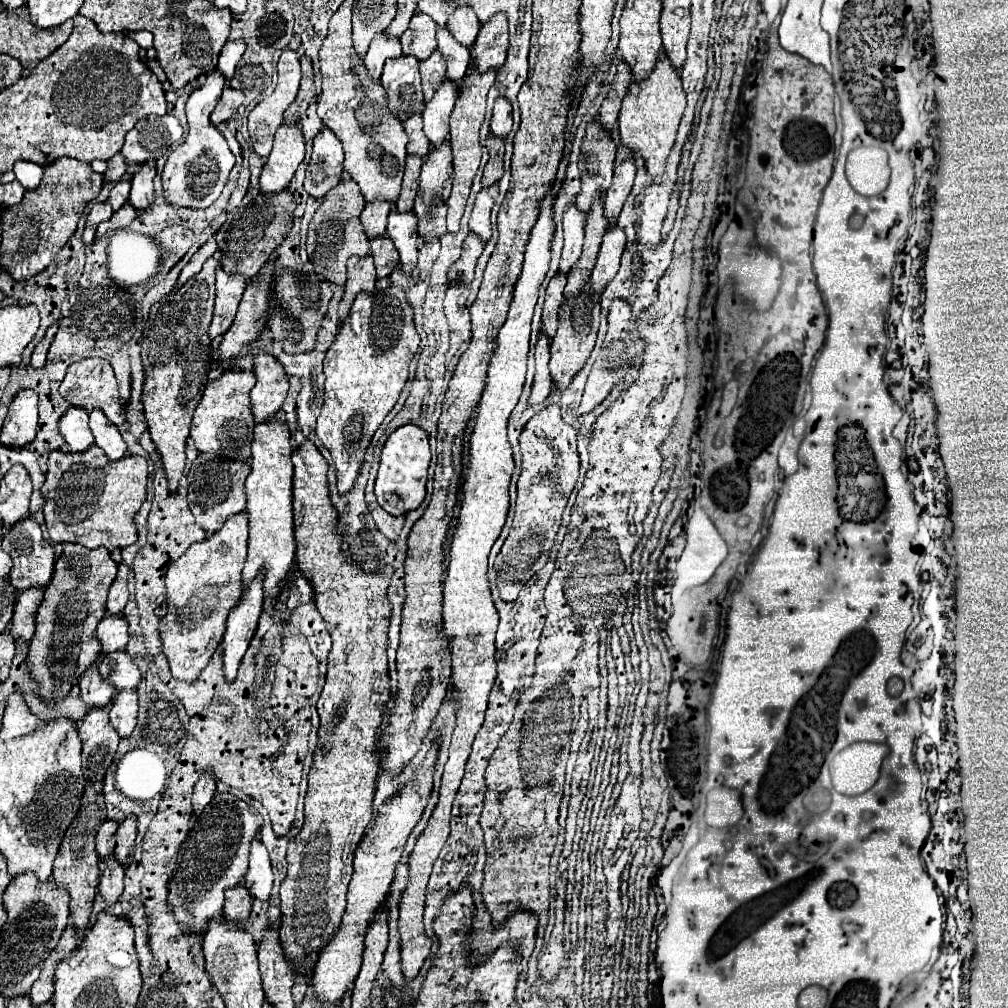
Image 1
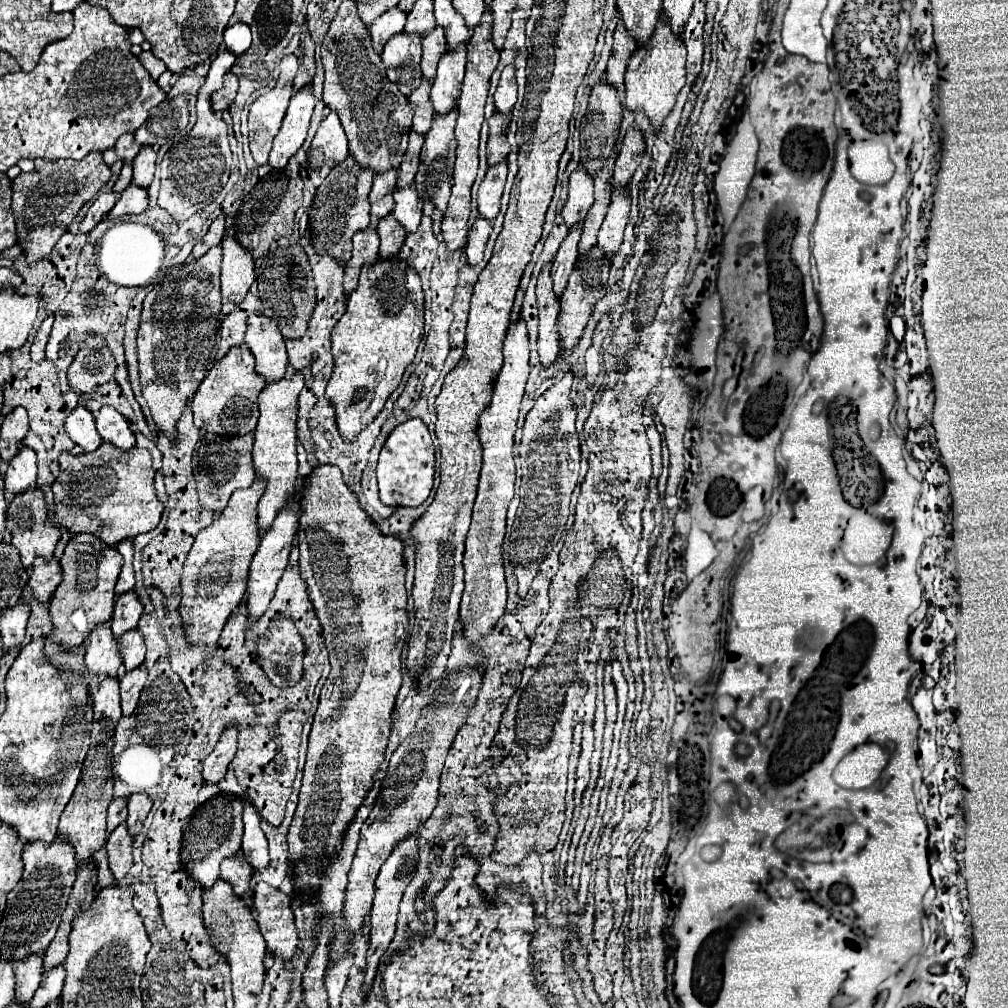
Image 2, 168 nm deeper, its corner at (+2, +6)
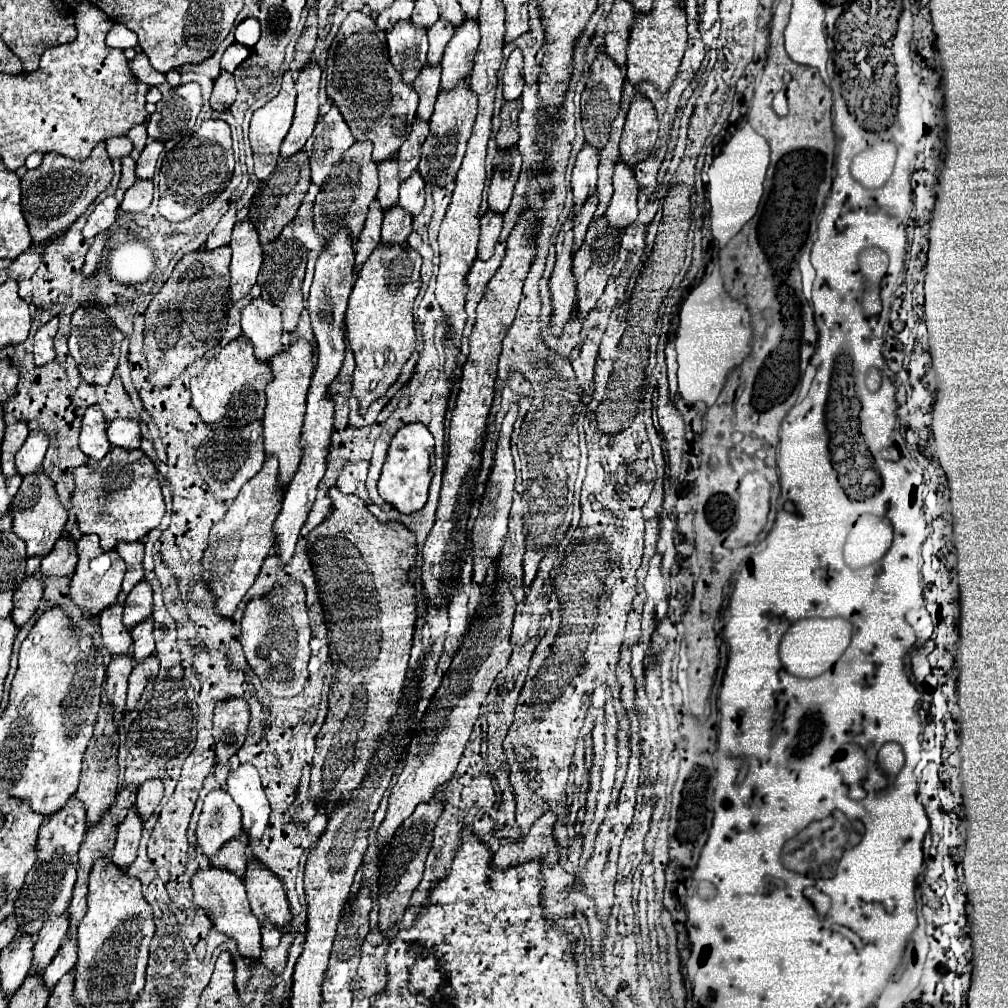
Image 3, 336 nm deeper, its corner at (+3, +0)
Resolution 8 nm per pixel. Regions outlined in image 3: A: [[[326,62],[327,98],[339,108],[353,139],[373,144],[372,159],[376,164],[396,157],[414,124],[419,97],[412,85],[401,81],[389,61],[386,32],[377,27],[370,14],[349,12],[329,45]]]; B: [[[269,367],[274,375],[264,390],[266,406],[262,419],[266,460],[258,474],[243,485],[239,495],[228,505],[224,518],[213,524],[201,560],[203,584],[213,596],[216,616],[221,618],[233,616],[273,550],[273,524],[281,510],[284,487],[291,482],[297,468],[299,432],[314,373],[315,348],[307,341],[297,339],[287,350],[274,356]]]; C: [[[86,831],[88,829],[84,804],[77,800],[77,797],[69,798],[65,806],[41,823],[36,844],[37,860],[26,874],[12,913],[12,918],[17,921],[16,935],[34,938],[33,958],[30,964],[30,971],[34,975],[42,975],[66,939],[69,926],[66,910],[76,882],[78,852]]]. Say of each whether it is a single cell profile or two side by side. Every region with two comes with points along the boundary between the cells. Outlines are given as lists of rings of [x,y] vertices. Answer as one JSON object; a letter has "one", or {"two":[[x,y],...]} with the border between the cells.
{"A":"one","B":{"two":[[266,459],[273,456],[277,460],[277,483],[283,489]]},"C":{"two":[[65,911],[60,915],[53,914],[40,927],[34,938]]}}

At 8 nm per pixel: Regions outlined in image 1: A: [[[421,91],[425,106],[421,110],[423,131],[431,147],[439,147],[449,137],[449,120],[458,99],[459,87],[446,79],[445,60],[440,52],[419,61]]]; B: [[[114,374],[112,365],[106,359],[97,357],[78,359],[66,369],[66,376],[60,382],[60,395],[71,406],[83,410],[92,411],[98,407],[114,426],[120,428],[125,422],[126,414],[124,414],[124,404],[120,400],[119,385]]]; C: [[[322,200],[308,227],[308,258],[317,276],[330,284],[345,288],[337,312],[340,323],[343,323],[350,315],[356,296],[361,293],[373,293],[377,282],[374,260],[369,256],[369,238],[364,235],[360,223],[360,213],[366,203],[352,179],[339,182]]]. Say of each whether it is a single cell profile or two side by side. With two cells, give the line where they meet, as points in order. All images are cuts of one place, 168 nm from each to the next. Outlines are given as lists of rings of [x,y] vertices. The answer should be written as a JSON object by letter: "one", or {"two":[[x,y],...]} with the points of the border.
{"A":{"two":[[445,78],[431,98],[425,103]]},"B":"one","C":{"two":[[368,256],[360,257],[353,255],[346,262],[346,278],[343,286]]}}

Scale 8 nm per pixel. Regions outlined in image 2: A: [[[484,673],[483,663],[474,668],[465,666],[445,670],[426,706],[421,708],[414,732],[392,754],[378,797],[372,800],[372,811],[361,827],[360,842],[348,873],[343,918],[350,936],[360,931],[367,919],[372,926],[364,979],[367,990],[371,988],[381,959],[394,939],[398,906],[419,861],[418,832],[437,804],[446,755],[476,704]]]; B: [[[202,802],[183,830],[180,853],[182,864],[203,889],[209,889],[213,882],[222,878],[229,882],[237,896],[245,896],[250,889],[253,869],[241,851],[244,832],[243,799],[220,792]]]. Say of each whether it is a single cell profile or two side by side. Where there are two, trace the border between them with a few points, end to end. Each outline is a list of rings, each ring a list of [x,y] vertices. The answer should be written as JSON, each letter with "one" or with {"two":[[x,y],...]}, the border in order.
{"A":{"two":[[417,833],[410,832],[401,838],[381,864],[374,880],[374,897],[368,918]]},"B":{"two":[[240,851],[238,850],[229,855],[219,864],[219,877]]}}

